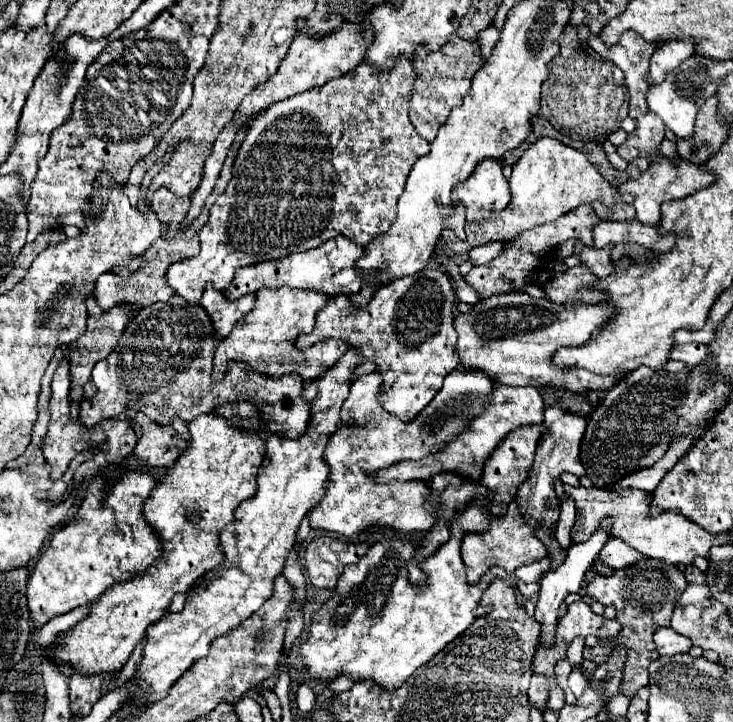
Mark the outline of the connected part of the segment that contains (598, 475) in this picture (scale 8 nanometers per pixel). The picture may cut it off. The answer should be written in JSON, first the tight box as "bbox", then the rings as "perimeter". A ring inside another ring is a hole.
{"bbox":[580,359,688,487],"perimeter":[[[670,359],[660,369],[648,369],[644,365],[604,395],[588,421],[580,447],[580,461],[596,487],[612,487],[628,473],[652,467],[666,453],[662,449],[662,437],[668,439],[676,429],[678,415],[674,411],[686,397],[688,375],[688,365],[682,361]]]}

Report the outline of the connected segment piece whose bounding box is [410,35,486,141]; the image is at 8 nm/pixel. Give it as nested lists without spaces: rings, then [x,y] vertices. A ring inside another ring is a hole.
[[[454,35],[438,51],[430,51],[426,45],[422,45],[412,55],[412,61],[414,61],[414,69],[418,77],[416,77],[412,99],[410,99],[410,121],[426,141],[432,141],[438,129],[446,123],[450,111],[456,105],[460,105],[462,99],[468,95],[472,77],[478,69],[484,67],[486,59],[480,51],[478,37],[474,37],[472,41],[464,41]]]

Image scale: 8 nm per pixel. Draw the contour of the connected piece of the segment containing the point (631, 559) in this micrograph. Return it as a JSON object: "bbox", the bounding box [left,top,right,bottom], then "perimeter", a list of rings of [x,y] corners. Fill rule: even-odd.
{"bbox":[600,537,644,569],"perimeter":[[[614,537],[602,547],[600,557],[612,569],[626,569],[628,565],[634,565],[636,561],[640,561],[640,557],[644,557],[644,555],[636,553],[636,549],[632,549],[630,545],[624,545],[624,541],[620,541],[620,537]]]}

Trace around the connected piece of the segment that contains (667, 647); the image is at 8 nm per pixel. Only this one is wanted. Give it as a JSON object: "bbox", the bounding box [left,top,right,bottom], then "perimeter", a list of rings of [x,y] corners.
{"bbox":[654,627,692,655],"perimeter":[[[660,627],[654,631],[654,643],[660,655],[676,655],[686,653],[692,647],[692,641],[680,633],[676,633],[672,627]]]}

